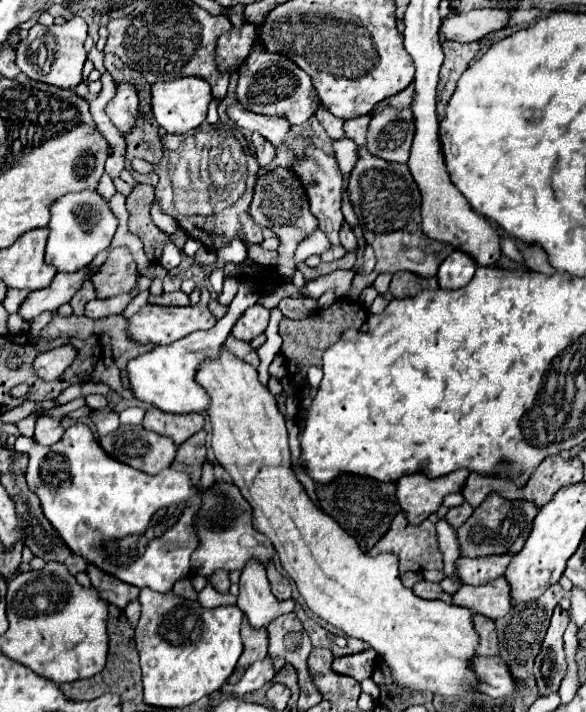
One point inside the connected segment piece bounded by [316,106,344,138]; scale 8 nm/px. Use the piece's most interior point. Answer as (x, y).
(331, 124)

